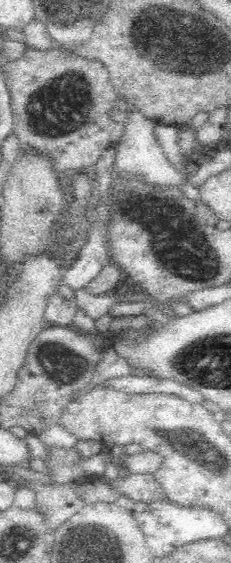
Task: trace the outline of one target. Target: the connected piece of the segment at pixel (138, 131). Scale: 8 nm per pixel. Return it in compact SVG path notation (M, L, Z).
M126 106L126 110L132 110L132 114L128 114L126 118L126 130L124 130L124 136L122 140L114 146L118 152L116 152L116 168L120 168L118 174L138 174L142 176L146 182L152 182L152 184L164 184L164 186L172 186L172 188L178 188L182 190L188 198L192 196L192 184L190 184L190 172L182 170L182 168L176 168L172 166L168 160L166 160L166 154L162 150L162 146L158 144L158 138L154 134L156 130L156 122L142 116L134 106Z

